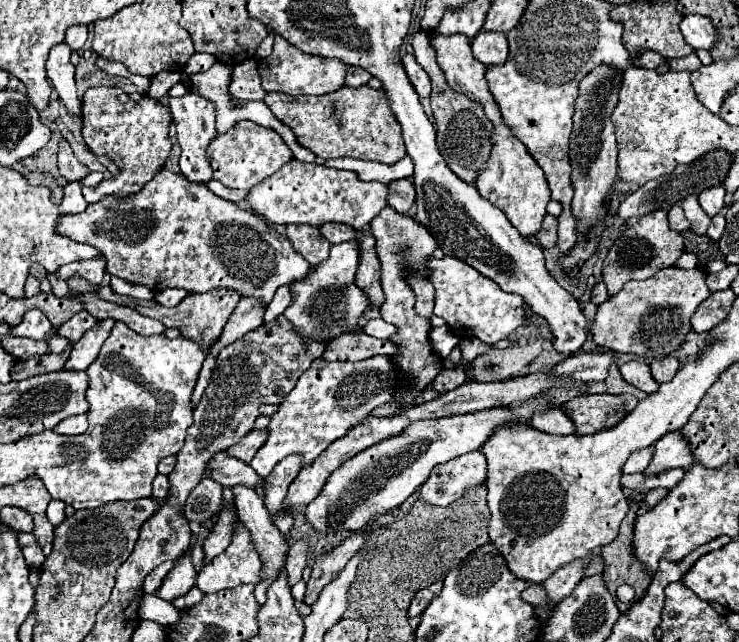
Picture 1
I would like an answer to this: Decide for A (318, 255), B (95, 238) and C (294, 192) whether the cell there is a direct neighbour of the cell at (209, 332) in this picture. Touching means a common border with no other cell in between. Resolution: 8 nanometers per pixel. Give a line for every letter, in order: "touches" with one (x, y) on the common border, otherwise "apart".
A: apart
B: touches (217, 288)
C: apart

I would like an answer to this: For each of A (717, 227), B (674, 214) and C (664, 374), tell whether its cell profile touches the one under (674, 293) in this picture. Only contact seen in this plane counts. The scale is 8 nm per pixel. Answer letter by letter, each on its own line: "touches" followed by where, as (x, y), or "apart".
A: apart
B: apart
C: touches (659, 357)

